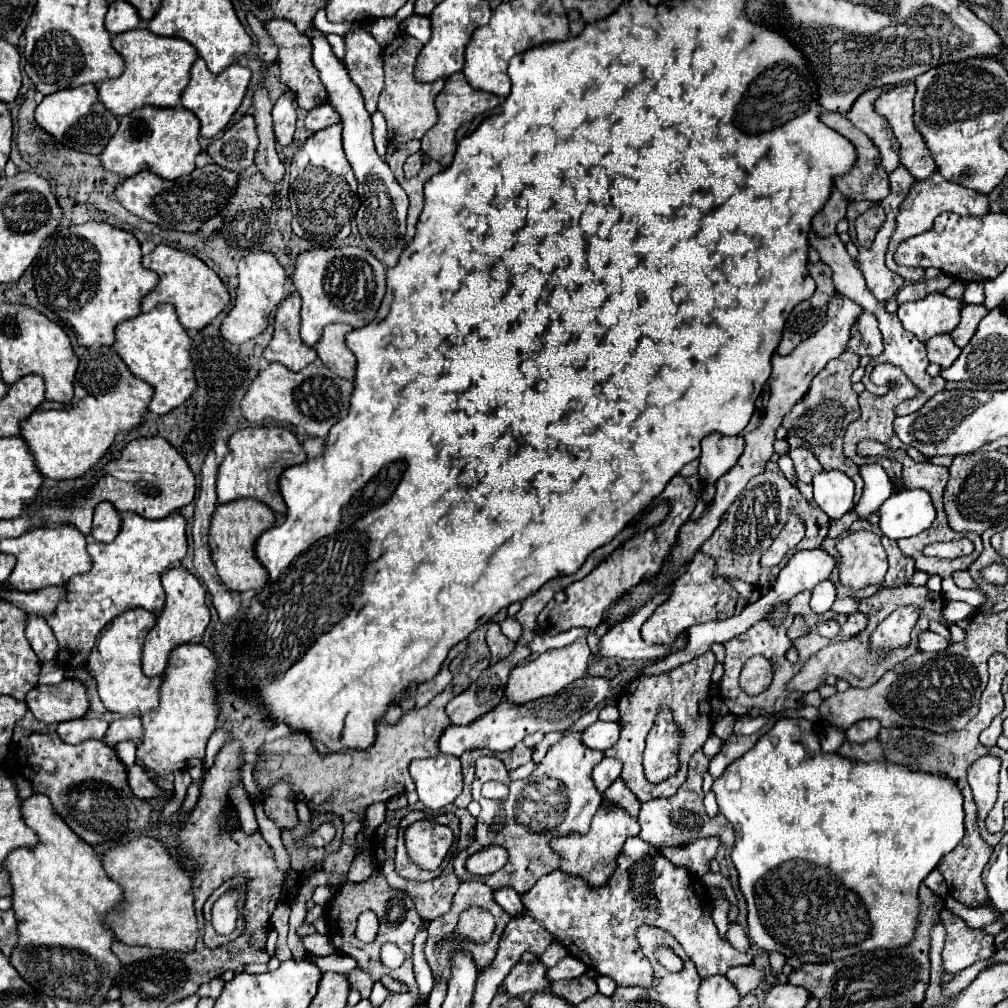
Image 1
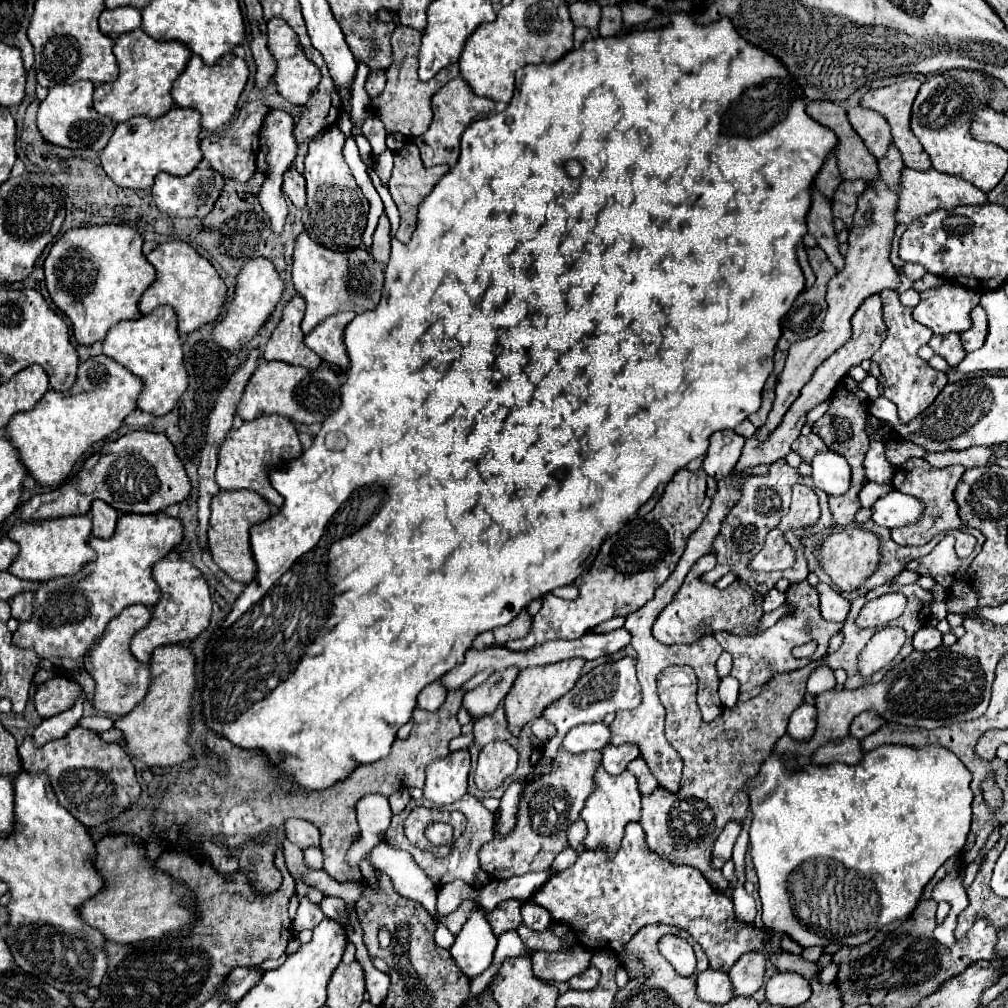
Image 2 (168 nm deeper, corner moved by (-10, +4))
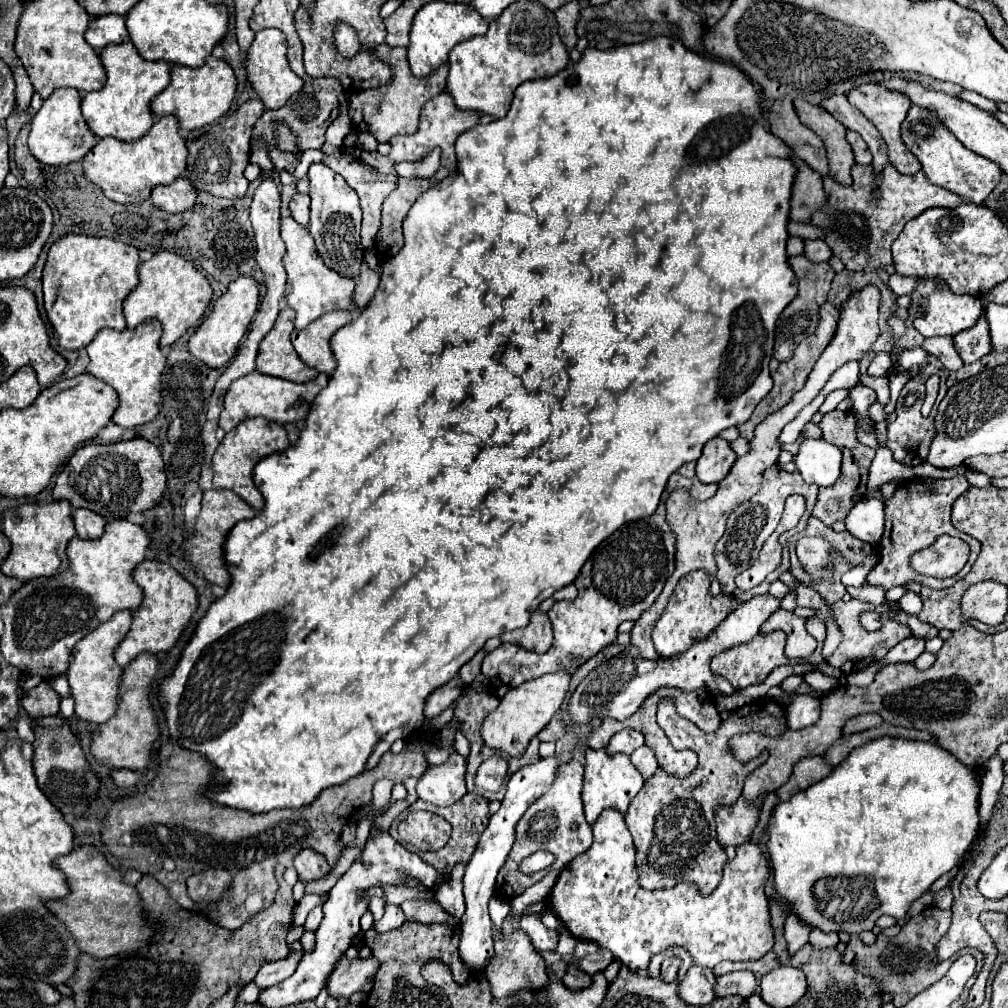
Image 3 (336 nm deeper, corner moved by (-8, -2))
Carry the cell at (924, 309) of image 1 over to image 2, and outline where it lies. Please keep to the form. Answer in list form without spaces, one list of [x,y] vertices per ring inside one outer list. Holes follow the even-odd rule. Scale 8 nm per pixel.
[[[944,284],[920,292],[920,304],[914,308],[914,320],[928,326],[934,334],[964,332],[972,326],[970,310],[978,304],[980,294],[958,284]]]

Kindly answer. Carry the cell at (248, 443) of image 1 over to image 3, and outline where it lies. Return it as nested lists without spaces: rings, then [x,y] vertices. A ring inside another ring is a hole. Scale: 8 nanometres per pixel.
[[[260,416],[258,418],[246,418],[232,432],[228,432],[224,436],[218,450],[214,452],[214,458],[212,458],[214,488],[216,490],[236,492],[248,506],[252,506],[256,512],[260,512],[262,506],[264,506],[264,498],[258,492],[258,488],[254,486],[254,482],[252,482],[252,470],[262,458],[266,458],[266,456],[270,456],[274,452],[280,452],[280,450],[284,450],[288,446],[290,444],[288,444],[286,430],[280,424],[276,424],[276,422],[268,420],[268,418],[260,418]]]

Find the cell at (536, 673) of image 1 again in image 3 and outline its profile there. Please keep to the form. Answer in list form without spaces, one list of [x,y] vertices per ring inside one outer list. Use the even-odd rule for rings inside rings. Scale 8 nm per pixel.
[[[556,672],[556,674],[544,674],[540,678],[534,678],[534,680],[528,680],[524,684],[520,684],[518,688],[514,690],[508,690],[498,708],[492,710],[484,722],[482,722],[482,728],[480,728],[480,734],[482,734],[482,740],[488,748],[492,750],[502,750],[502,752],[508,752],[508,756],[522,756],[524,750],[528,748],[530,740],[542,730],[546,728],[546,724],[550,722],[550,718],[560,710],[562,702],[564,702],[564,696],[568,692],[568,684],[570,684],[570,678],[568,672]]]

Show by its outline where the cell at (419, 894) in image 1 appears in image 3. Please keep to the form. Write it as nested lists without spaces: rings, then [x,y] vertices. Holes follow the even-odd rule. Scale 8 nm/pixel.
[[[468,792],[466,796],[462,796],[456,804],[452,804],[452,806],[448,806],[448,808],[438,808],[438,806],[432,806],[432,804],[426,804],[426,802],[422,802],[422,800],[416,800],[414,804],[410,804],[404,812],[400,812],[396,818],[394,818],[394,822],[392,822],[392,826],[390,826],[390,836],[397,840],[398,843],[404,844],[402,840],[399,839],[399,835],[397,832],[398,822],[408,814],[408,812],[412,812],[412,810],[430,810],[430,812],[436,812],[436,814],[440,814],[442,818],[446,818],[448,822],[450,822],[450,826],[452,826],[452,836],[450,836],[450,840],[448,840],[448,844],[444,846],[444,848],[440,848],[440,850],[436,850],[436,852],[426,852],[424,856],[426,856],[426,860],[428,860],[428,864],[432,864],[432,866],[436,866],[440,872],[446,872],[446,874],[450,874],[452,872],[452,868],[458,864],[458,862],[466,862],[466,860],[470,860],[472,858],[472,852],[474,852],[474,848],[476,848],[476,844],[478,844],[478,838],[480,838],[480,834],[484,832],[484,828],[488,826],[488,798],[484,798],[482,794],[474,794],[474,792]]]

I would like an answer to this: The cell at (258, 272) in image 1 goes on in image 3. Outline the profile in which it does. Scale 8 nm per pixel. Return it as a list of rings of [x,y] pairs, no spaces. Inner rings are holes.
[[[240,276],[238,280],[228,284],[228,290],[216,300],[212,312],[204,318],[198,330],[190,336],[188,352],[200,362],[208,364],[208,368],[222,368],[226,362],[234,358],[242,336],[246,334],[246,330],[256,315],[260,299],[260,288],[256,280],[250,276]]]

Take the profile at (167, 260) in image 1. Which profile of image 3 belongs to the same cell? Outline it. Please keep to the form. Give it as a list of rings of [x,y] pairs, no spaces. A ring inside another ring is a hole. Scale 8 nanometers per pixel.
[[[158,252],[152,260],[138,266],[138,286],[124,300],[126,326],[134,328],[148,318],[156,318],[162,324],[160,348],[172,346],[188,328],[196,328],[208,308],[212,288],[208,280],[194,268],[192,262],[184,260],[174,252]]]

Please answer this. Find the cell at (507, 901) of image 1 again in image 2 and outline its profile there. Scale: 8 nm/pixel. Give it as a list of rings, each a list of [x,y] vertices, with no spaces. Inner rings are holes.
[[[532,900],[522,902],[522,920],[532,930],[544,930],[548,924],[552,924],[552,918],[550,918],[548,910],[534,904]]]

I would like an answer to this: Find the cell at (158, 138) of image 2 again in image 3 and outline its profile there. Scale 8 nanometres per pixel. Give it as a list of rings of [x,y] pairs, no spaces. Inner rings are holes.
[[[164,116],[164,118],[156,118],[150,132],[146,136],[142,136],[140,140],[120,142],[116,138],[100,138],[96,148],[92,148],[92,152],[88,152],[88,156],[84,156],[82,168],[84,168],[84,176],[92,184],[96,184],[112,202],[132,204],[132,202],[148,200],[154,186],[172,184],[186,170],[186,156],[188,156],[188,150],[186,150],[184,138],[178,134],[178,120],[174,116]]]

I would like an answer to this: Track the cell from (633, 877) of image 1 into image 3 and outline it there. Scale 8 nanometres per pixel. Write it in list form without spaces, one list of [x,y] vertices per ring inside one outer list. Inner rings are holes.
[[[606,808],[596,820],[594,842],[592,846],[576,856],[558,876],[552,892],[550,892],[550,910],[564,922],[568,932],[578,940],[590,940],[598,946],[608,948],[624,966],[632,972],[646,974],[650,956],[666,950],[668,946],[682,946],[688,950],[694,964],[714,968],[722,960],[744,962],[744,960],[760,960],[772,946],[772,926],[770,926],[770,910],[764,894],[764,886],[768,882],[770,866],[760,846],[754,842],[744,842],[736,846],[734,860],[728,860],[724,866],[720,886],[710,894],[702,896],[696,892],[694,884],[680,884],[664,890],[644,890],[638,884],[638,870],[634,862],[634,842],[624,822],[624,816],[612,808]]]

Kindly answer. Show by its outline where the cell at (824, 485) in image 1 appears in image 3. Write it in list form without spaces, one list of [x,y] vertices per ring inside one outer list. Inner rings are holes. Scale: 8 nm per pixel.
[[[822,438],[804,440],[794,456],[796,470],[802,474],[802,478],[808,484],[818,486],[832,486],[840,478],[840,462],[842,452]]]

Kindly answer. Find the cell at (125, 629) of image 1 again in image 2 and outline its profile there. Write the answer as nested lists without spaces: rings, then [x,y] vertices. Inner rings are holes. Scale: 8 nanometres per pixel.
[[[142,604],[128,606],[122,610],[122,614],[118,614],[114,620],[108,622],[102,638],[90,650],[88,672],[96,680],[96,696],[92,704],[106,716],[112,716],[112,718],[126,716],[146,696],[146,686],[150,686],[150,668],[138,662],[130,654],[130,638],[138,634],[138,630],[146,626],[146,622],[150,622],[150,610],[146,606]]]

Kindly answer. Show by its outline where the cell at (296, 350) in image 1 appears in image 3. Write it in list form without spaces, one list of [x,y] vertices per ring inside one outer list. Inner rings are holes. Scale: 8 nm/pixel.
[[[284,308],[278,314],[272,330],[260,344],[256,370],[262,374],[272,374],[276,378],[302,384],[316,378],[318,372],[300,360],[290,342],[290,334],[294,330],[294,316],[296,312],[292,308]]]

